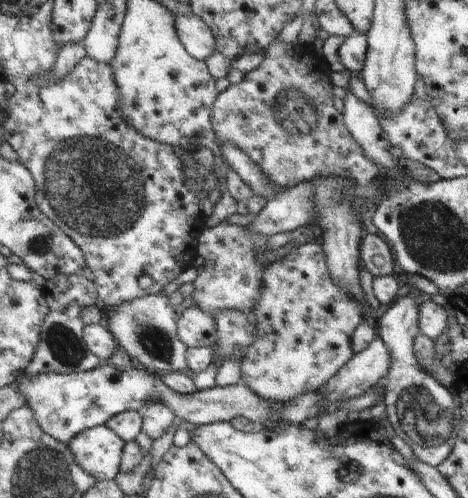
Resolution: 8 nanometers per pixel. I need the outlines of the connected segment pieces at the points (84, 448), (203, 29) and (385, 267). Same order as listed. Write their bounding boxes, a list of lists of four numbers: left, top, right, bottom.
[[69,424,129,482],[177,14,217,62],[361,234,395,276]]

